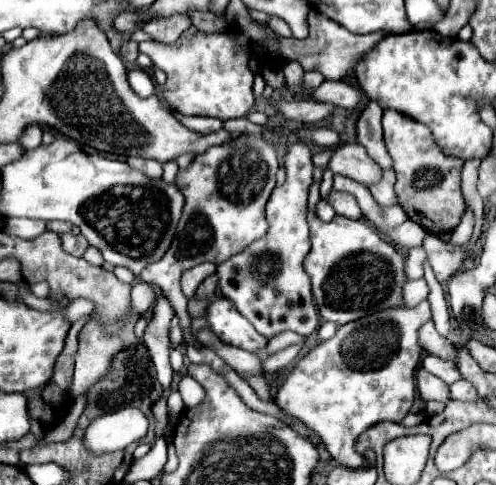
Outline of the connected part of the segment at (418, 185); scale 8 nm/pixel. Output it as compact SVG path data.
M397 110L383 112L383 132L397 174L395 192L399 198L399 206L403 206L407 216L413 222L421 224L427 232L451 232L465 212L461 194L463 160L443 154L437 142L433 142L433 134L427 126L407 118Z

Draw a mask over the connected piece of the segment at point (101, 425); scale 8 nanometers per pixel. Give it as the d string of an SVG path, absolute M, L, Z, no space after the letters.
M123 408L95 418L85 430L85 446L93 454L117 452L131 442L143 440L147 434L147 418L139 408Z

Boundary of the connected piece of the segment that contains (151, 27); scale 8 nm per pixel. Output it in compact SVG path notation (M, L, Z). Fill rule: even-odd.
M175 14L171 18L155 18L155 20L149 20L143 26L143 32L149 34L157 42L171 44L171 42L177 42L179 34L183 34L183 30L187 30L189 26L191 26L191 22L189 22L187 16Z

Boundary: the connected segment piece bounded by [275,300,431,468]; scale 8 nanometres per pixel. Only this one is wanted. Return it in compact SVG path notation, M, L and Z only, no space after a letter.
M425 300L425 302L417 304L415 308L381 310L381 312L377 312L377 314L367 316L367 318L361 318L361 320L355 320L355 322L349 322L349 324L341 326L341 328L337 330L337 334L335 334L331 340L321 342L321 344L315 346L305 358L301 358L301 360L297 362L297 368L293 368L293 372L287 376L285 384L279 388L279 392L277 392L277 396L275 396L275 402L277 402L285 412L289 412L291 416L303 420L311 430L315 430L315 432L323 438L323 444L327 446L329 454L331 454L339 464L343 464L343 466L347 466L347 468L371 467L372 464L364 456L357 454L357 450L355 450L357 438L359 438L361 432L365 432L369 426L373 426L373 424L377 424L377 422L383 422L383 420L401 422L401 420L409 414L409 410L411 410L411 406L413 406L413 400L415 400L415 388L417 388L417 386L415 386L415 370L417 370L417 366L419 366L419 362L421 362L421 354L423 354L423 348L419 346L419 326L423 326L423 322L427 322L427 320L431 320L431 308L429 308L429 302Z

